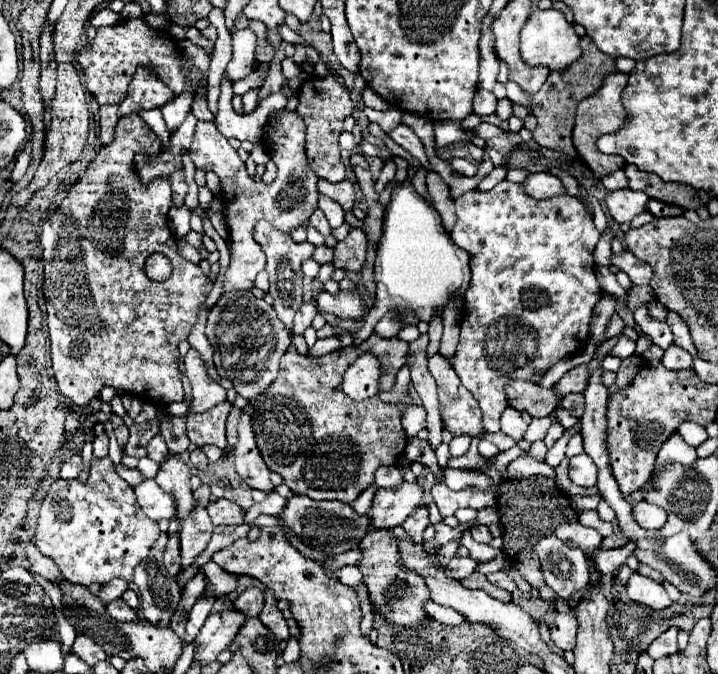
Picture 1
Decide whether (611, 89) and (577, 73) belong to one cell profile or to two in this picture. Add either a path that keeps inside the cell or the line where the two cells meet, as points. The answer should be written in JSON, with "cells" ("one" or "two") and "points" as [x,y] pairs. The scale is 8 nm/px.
{"cells":"two","points":[[578,156],[572,140],[572,130],[574,129],[578,104],[584,98],[590,96],[590,94],[596,92],[607,75],[616,71]]}

